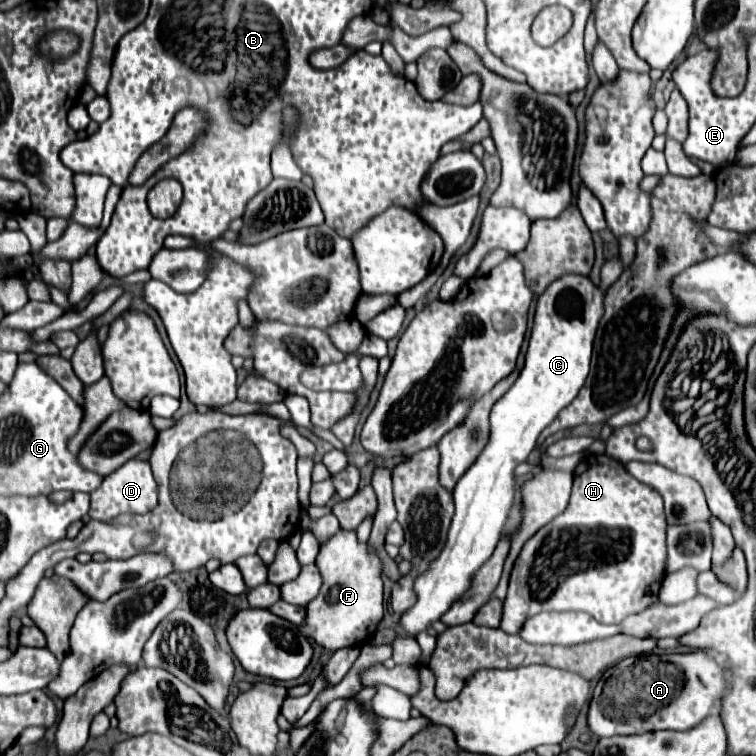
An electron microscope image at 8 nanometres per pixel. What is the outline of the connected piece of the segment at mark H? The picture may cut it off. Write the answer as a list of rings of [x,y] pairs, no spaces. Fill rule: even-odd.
[[[587,454],[575,468],[573,492],[567,510],[559,514],[553,522],[543,526],[523,546],[515,562],[509,592],[503,602],[501,630],[505,630],[507,634],[521,632],[525,642],[559,646],[575,646],[593,642],[597,638],[621,634],[621,626],[607,624],[619,624],[623,618],[659,604],[659,590],[665,578],[667,562],[665,532],[667,522],[663,514],[663,500],[659,498],[659,494],[653,488],[635,480],[621,462],[613,462],[613,458],[605,454]]]

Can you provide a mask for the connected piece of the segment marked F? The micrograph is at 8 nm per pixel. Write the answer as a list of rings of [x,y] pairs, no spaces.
[[[339,528],[321,544],[315,564],[323,576],[323,590],[315,602],[307,604],[307,626],[311,628],[311,638],[329,652],[365,644],[383,620],[381,558],[371,552],[367,542],[359,542],[355,530]]]

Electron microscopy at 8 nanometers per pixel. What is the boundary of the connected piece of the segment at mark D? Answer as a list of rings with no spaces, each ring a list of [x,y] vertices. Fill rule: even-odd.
[[[133,458],[133,460],[125,462],[113,474],[105,476],[103,486],[99,486],[99,490],[91,492],[89,516],[95,518],[95,520],[111,520],[121,512],[145,514],[145,512],[153,510],[153,506],[157,506],[157,502],[159,502],[159,488],[157,488],[157,482],[155,482],[153,474],[151,474],[149,462]]]

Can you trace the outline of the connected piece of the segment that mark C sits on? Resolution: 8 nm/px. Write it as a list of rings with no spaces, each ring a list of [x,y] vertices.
[[[567,274],[551,284],[547,294],[539,296],[525,368],[509,392],[495,402],[489,416],[489,440],[453,490],[455,514],[439,558],[415,578],[413,588],[417,602],[399,622],[399,628],[407,636],[417,638],[417,634],[427,632],[433,622],[441,620],[441,616],[471,590],[475,572],[491,558],[515,502],[515,468],[527,460],[537,446],[539,434],[567,404],[571,404],[585,384],[593,338],[601,316],[603,294],[599,294],[597,286],[593,286],[587,276]]]

